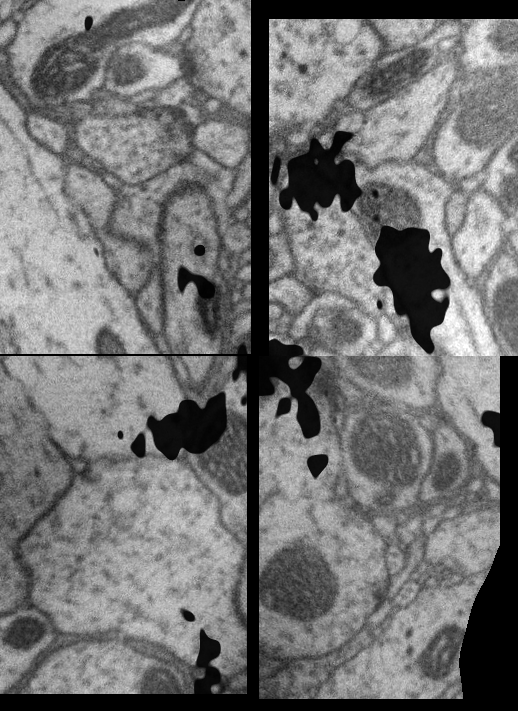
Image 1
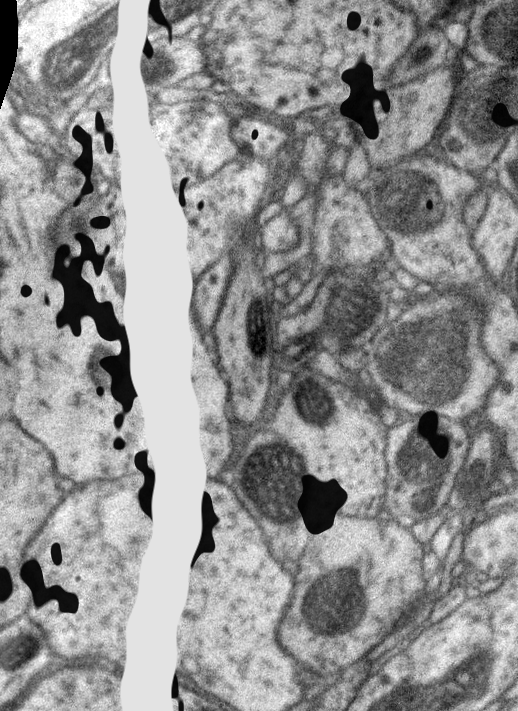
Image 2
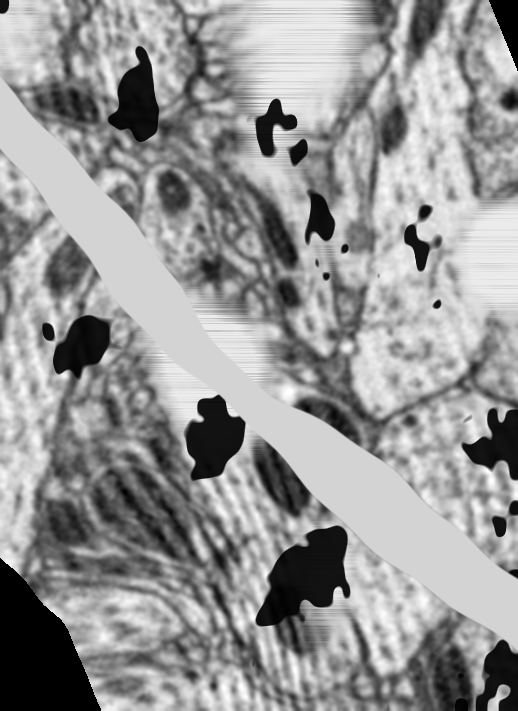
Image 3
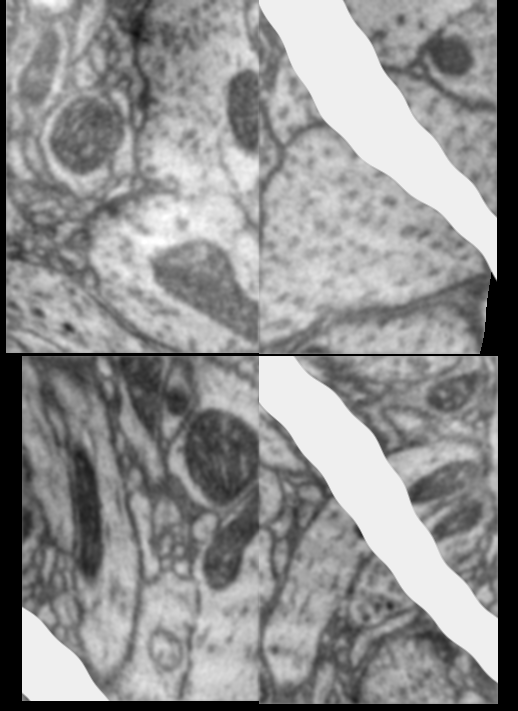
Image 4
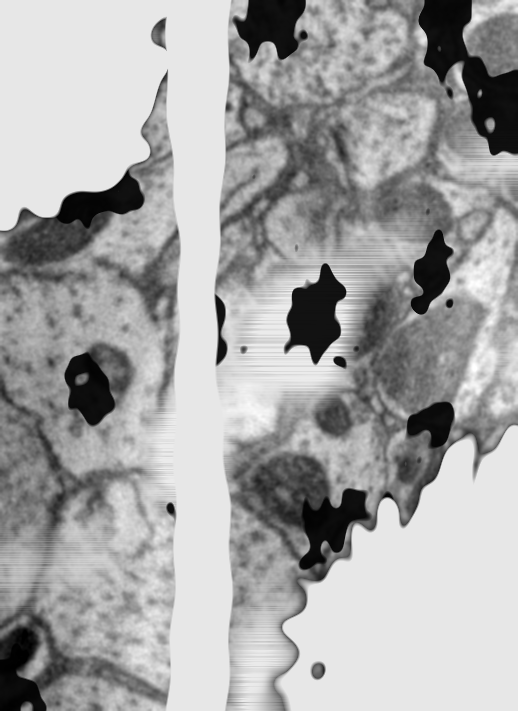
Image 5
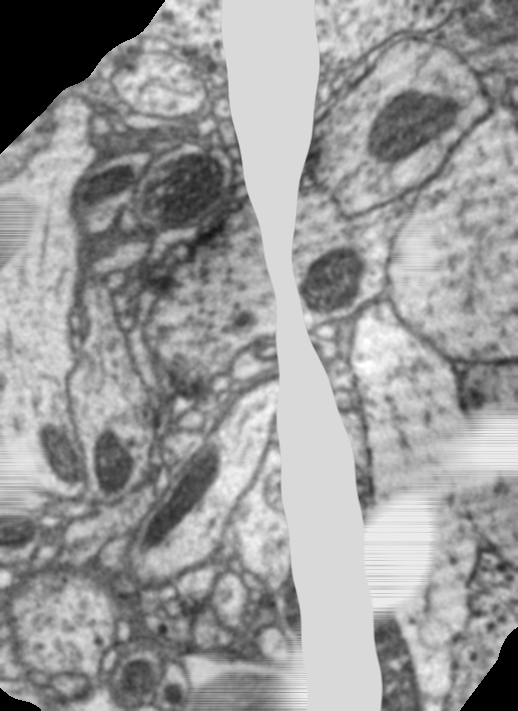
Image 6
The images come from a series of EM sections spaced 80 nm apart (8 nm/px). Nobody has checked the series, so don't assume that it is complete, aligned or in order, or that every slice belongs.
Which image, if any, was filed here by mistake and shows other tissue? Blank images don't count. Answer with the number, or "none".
none

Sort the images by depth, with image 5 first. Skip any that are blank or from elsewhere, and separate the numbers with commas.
5, 2, 1, 3, 6, 4

